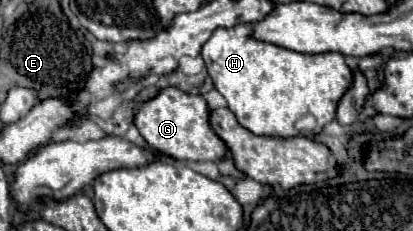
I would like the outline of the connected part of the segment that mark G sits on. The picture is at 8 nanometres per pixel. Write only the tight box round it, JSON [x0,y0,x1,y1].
[134,88,226,162]

